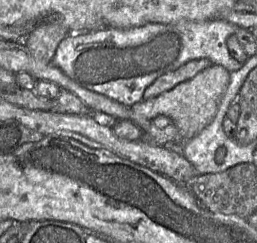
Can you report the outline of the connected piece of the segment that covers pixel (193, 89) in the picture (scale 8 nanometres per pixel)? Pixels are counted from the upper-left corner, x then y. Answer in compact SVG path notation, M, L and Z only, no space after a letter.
M211 65L192 79L180 83L154 98L142 100L132 105L131 109L151 121L158 115L171 118L179 130L179 143L172 146L179 149L213 120L229 82L230 72L228 70L220 65Z

